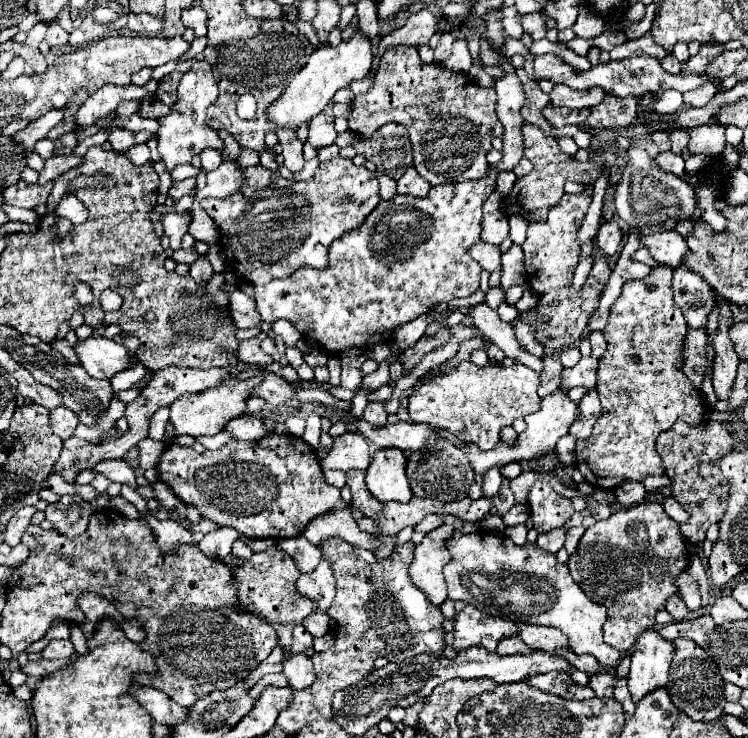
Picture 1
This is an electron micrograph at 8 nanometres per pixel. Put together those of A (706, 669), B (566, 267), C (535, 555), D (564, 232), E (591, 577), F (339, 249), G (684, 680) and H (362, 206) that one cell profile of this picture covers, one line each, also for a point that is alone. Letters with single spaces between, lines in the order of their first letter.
A G
B D
C
E
F
H

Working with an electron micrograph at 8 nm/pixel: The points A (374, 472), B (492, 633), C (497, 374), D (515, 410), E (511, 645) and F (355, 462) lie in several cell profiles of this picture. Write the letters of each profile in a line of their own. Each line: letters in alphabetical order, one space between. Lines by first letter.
A
B
C D
E
F

